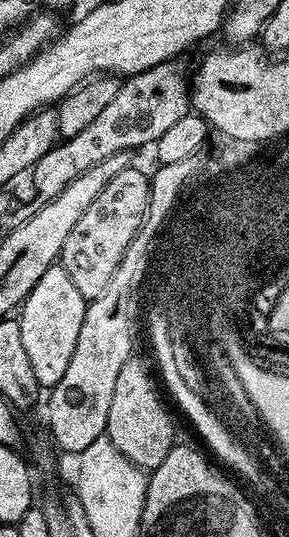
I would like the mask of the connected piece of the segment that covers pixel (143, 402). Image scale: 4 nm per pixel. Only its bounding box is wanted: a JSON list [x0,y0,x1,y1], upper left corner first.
[106,358,176,470]

